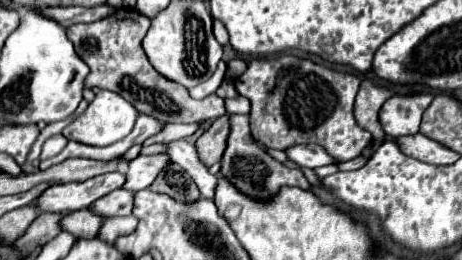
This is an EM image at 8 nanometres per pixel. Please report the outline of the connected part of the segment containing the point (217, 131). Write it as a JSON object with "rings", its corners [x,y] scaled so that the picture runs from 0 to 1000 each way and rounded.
{"rings":[[[494,442],[472,450],[437,512],[437,527],[424,542],[424,573],[429,573],[429,596],[437,604],[442,635],[459,642],[463,627],[472,627],[481,612],[481,588],[489,573],[494,519],[498,519],[498,450]]]}

